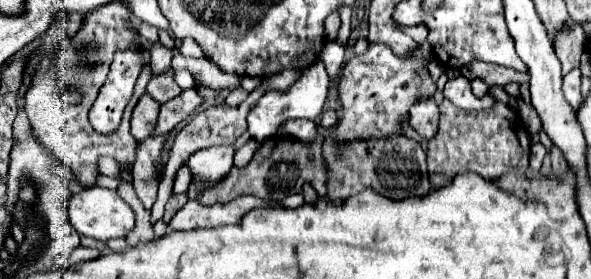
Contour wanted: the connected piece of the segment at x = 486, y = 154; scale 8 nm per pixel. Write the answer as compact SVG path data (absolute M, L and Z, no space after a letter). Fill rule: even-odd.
M450 100L440 104L440 128L438 134L428 144L428 172L430 184L434 188L442 188L450 184L450 180L458 174L458 170L470 170L480 174L486 180L498 180L510 170L526 170L530 156L530 136L522 130L522 120L518 112L510 106L496 102L488 110L462 110L454 106ZM518 120L518 134L516 122Z

